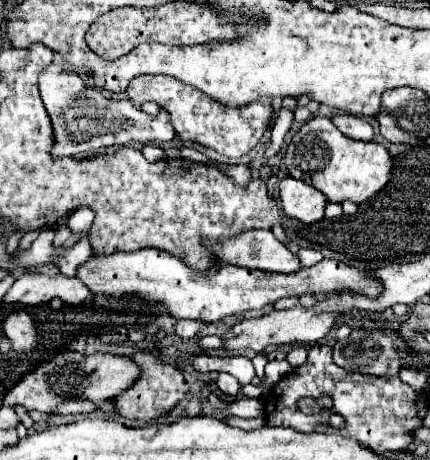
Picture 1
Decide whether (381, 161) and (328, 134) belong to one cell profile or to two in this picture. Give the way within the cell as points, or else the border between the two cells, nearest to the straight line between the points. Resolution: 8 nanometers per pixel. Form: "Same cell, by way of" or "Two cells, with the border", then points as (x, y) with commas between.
Same cell, by way of (381, 168), (349, 158)

